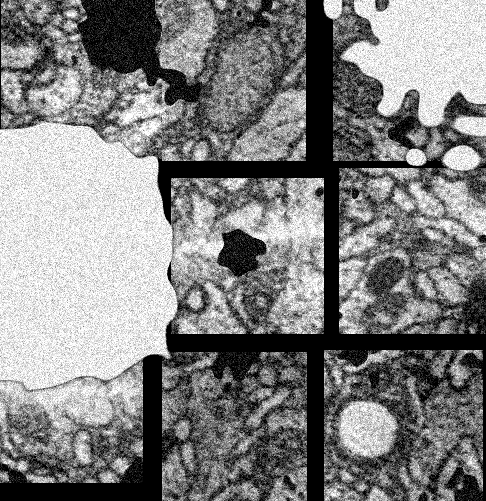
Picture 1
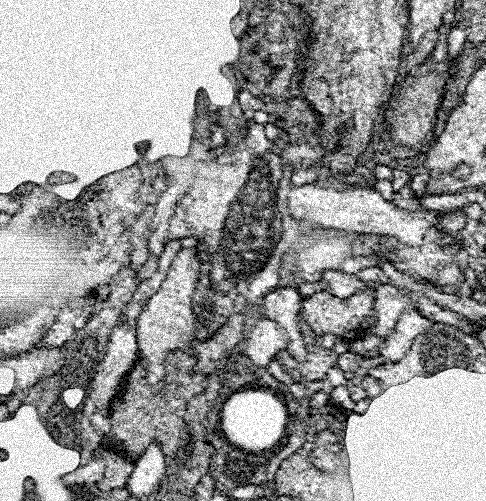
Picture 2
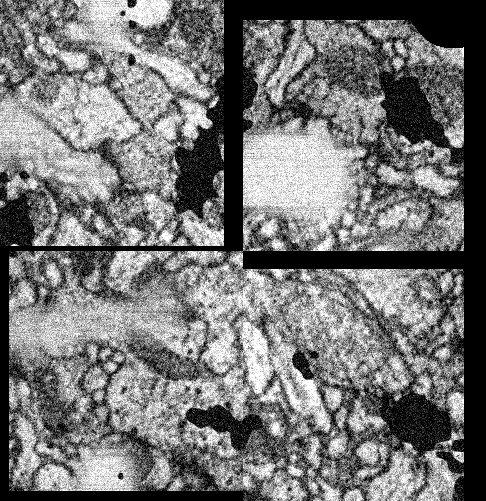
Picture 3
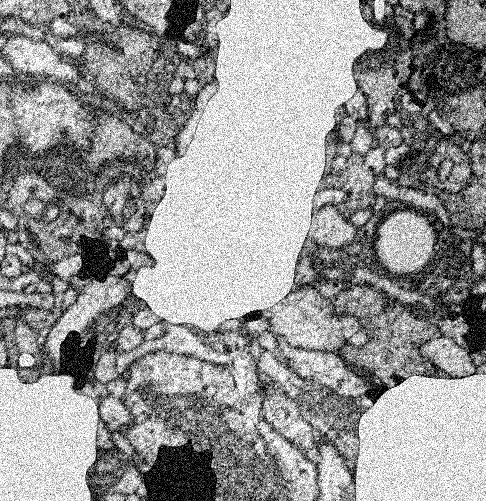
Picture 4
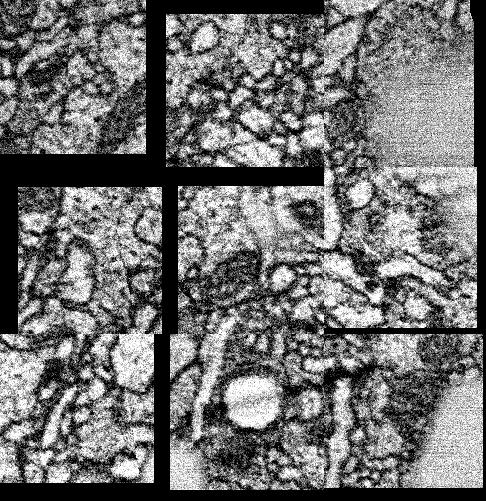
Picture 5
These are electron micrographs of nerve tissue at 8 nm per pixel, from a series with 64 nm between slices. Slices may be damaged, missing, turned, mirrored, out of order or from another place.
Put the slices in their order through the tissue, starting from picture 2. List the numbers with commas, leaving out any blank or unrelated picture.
2, 4, 1, 3, 5

